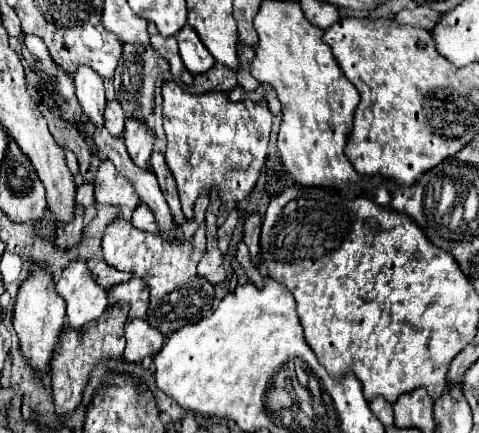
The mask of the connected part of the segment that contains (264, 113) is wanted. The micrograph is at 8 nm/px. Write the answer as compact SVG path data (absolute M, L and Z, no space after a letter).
M165 81L161 87L163 95L163 127L167 135L167 165L177 181L181 209L189 219L193 203L201 191L213 185L221 195L221 209L227 215L245 199L261 173L267 157L267 143L271 133L271 111L267 101L243 101L233 103L225 91L187 93L175 81Z

